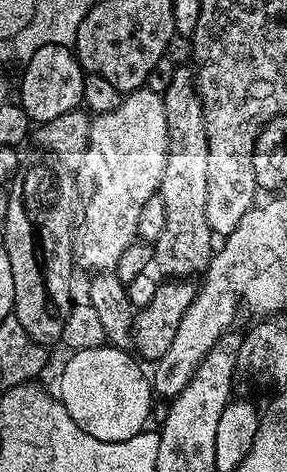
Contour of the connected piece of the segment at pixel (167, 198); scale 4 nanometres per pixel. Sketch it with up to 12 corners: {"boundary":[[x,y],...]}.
{"boundary":[[192,69],[161,93],[169,150],[153,264],[198,277],[213,255],[209,142]]}

